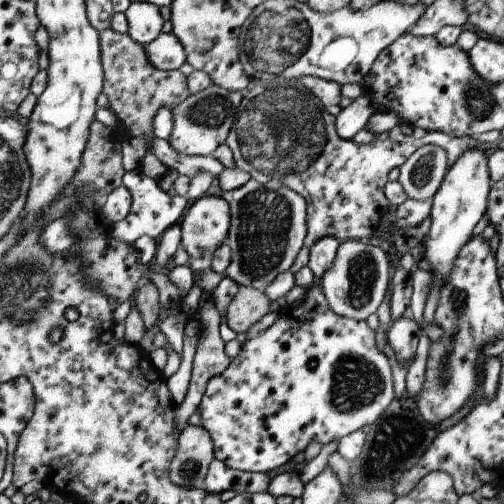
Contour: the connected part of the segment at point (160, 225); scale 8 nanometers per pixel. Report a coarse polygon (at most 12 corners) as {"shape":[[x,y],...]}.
{"shape":[[139,168],[124,172],[130,207],[111,239],[157,240],[181,220],[184,197],[161,191]]}

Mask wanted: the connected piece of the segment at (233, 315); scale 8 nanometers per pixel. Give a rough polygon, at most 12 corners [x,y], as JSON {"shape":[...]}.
{"shape":[[238,285],[225,324],[245,334],[273,308],[263,291]]}

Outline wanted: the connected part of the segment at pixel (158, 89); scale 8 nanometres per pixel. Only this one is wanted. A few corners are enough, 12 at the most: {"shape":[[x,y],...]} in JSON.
{"shape":[[110,27],[98,33],[102,92],[131,137],[153,137],[158,108],[189,92],[142,45]]}

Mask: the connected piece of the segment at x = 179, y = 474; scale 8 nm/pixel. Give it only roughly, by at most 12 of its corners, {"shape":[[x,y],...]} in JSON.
{"shape":[[187,422],[168,468],[180,487],[201,489],[212,440]]}

